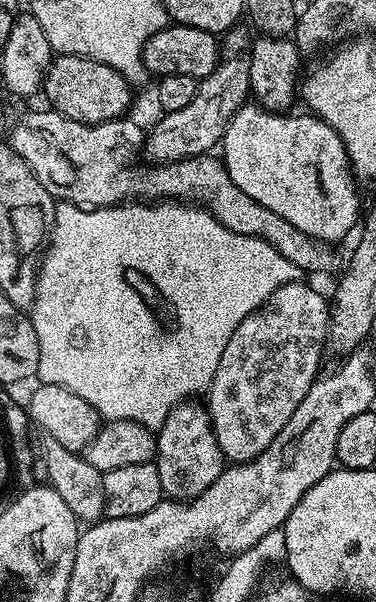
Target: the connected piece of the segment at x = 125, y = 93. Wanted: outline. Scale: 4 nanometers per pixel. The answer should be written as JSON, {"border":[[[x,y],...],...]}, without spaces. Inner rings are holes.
{"border":[[[60,54],[52,57],[51,67],[43,77],[42,93],[52,107],[67,118],[96,126],[114,118],[124,117],[131,106],[133,87],[121,72],[109,68],[109,64],[94,62],[80,54]]]}

